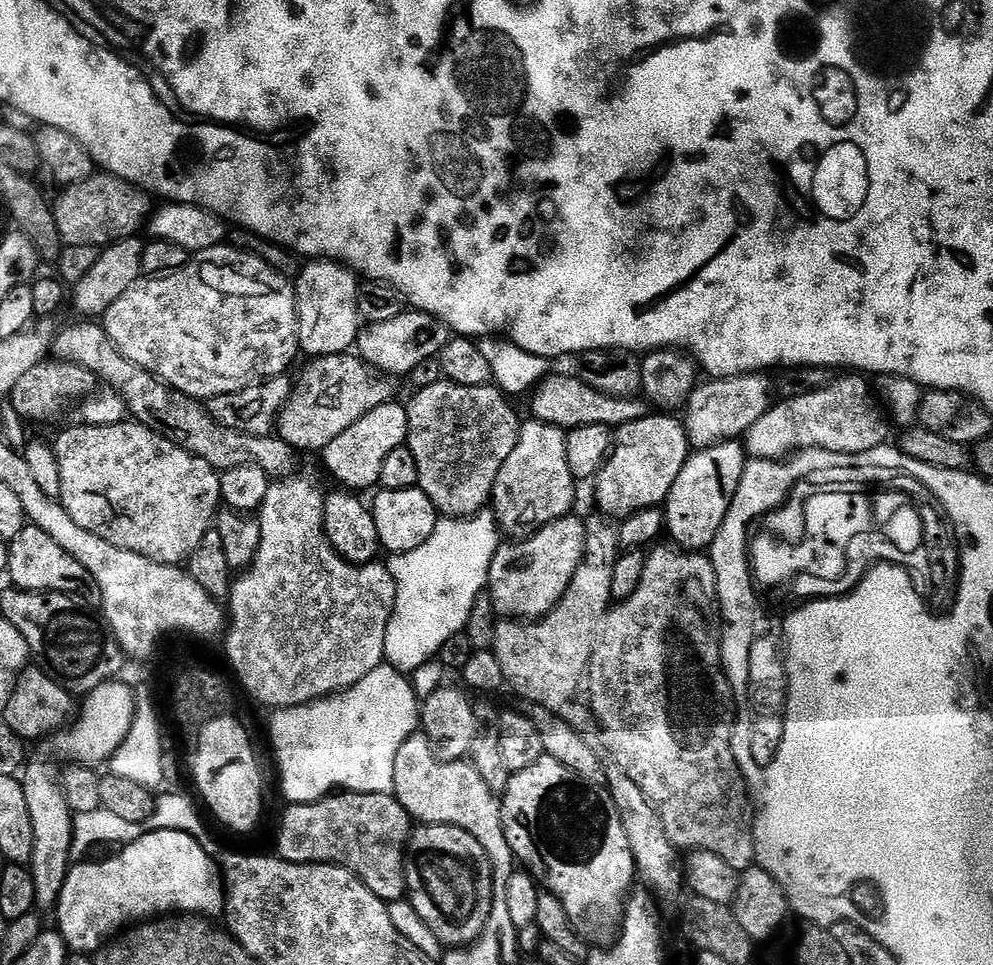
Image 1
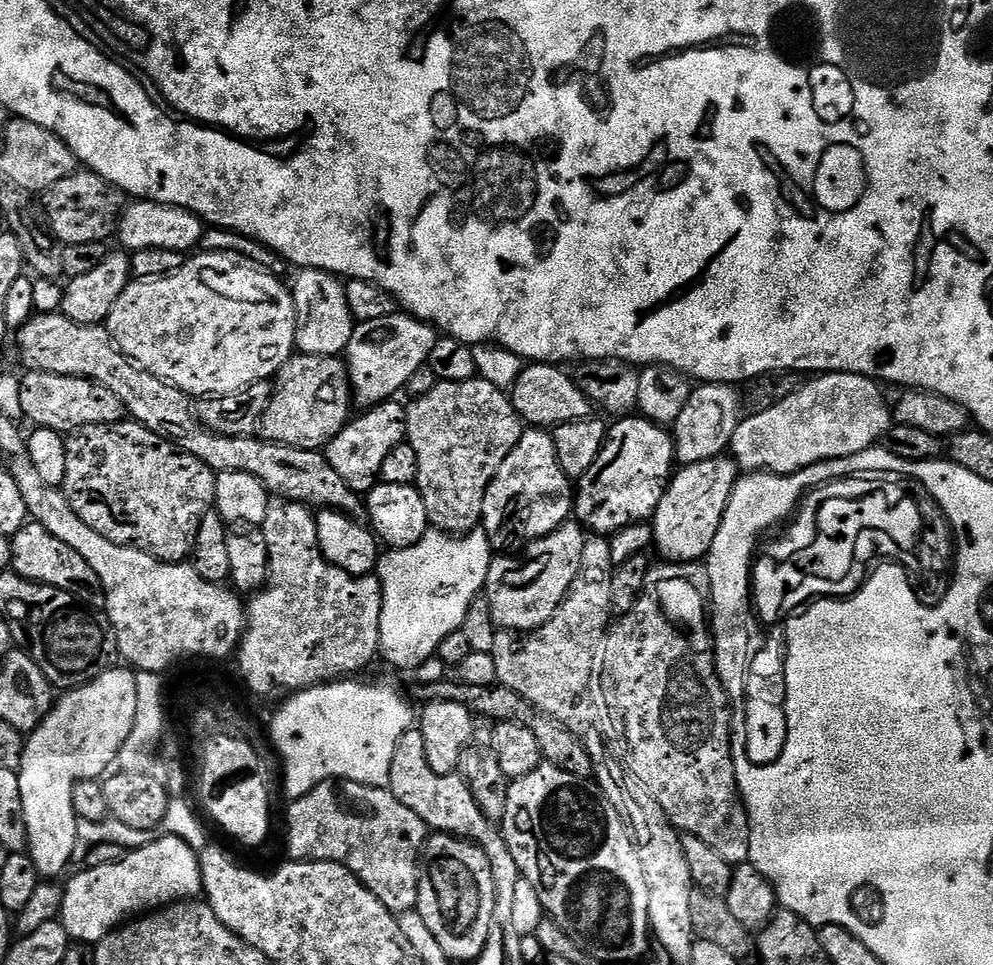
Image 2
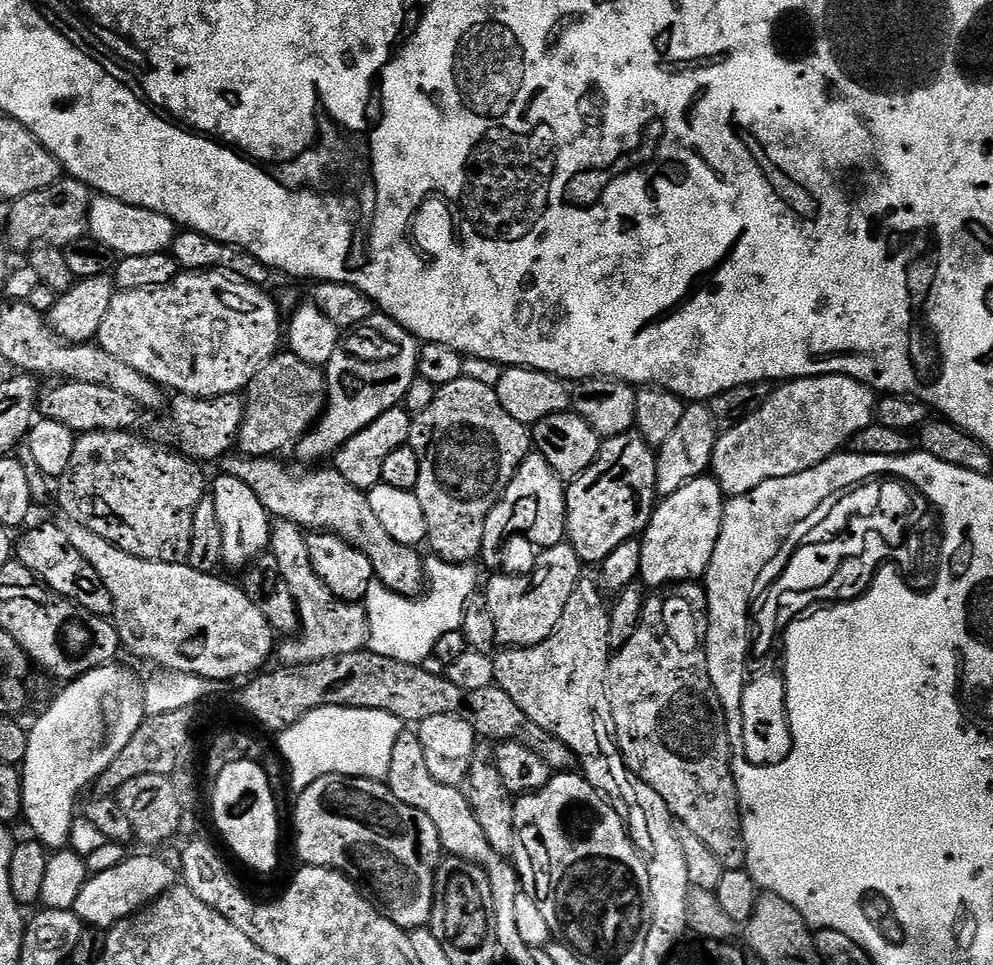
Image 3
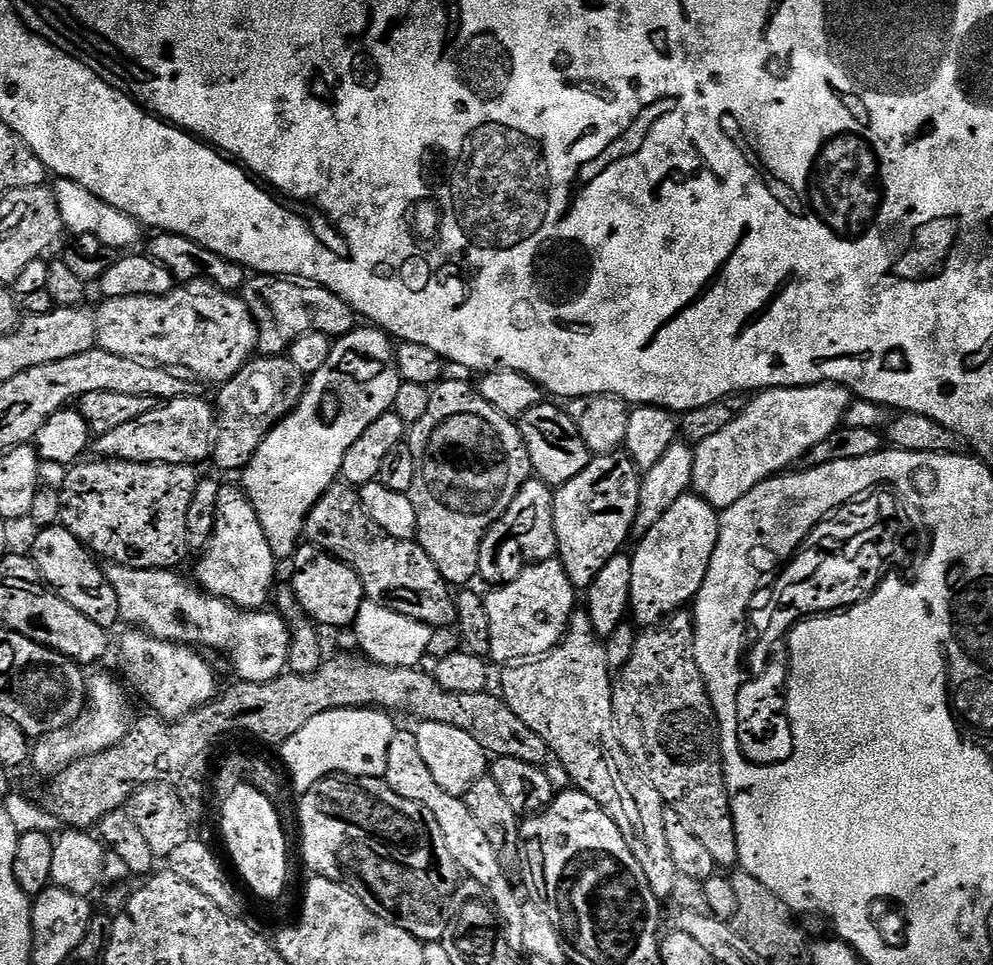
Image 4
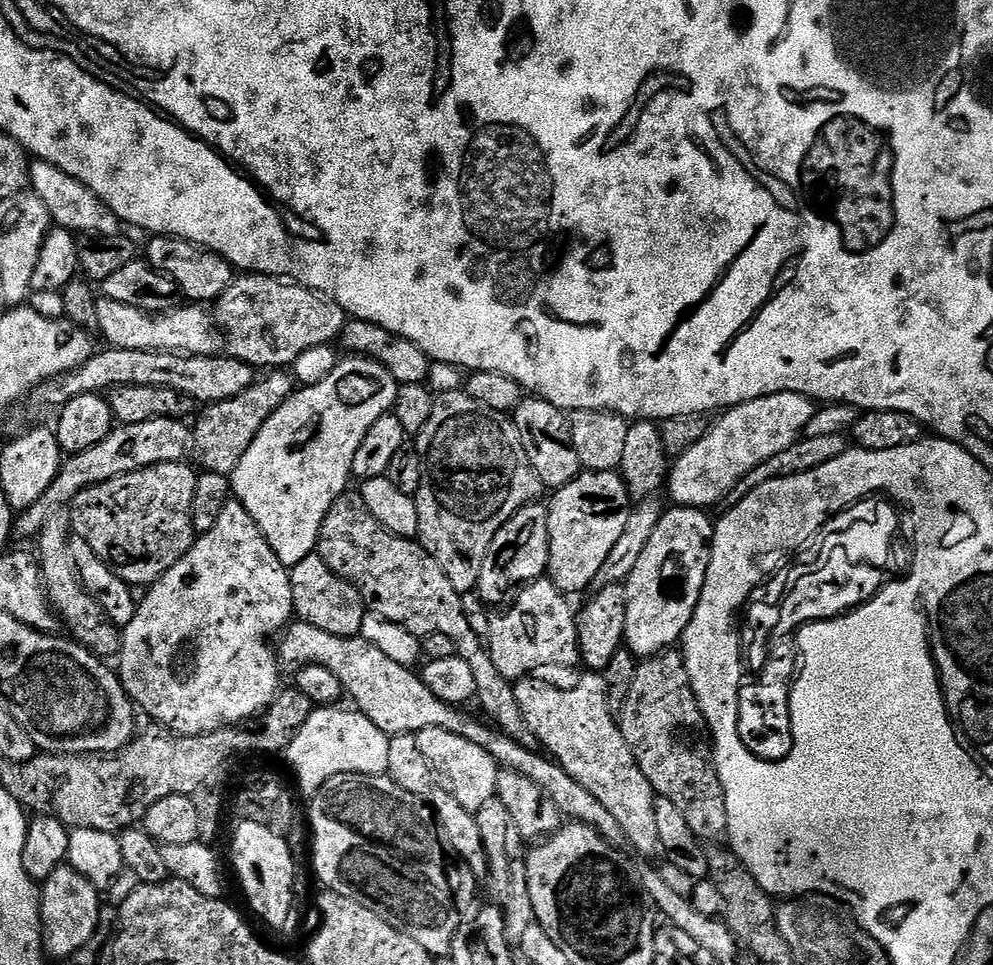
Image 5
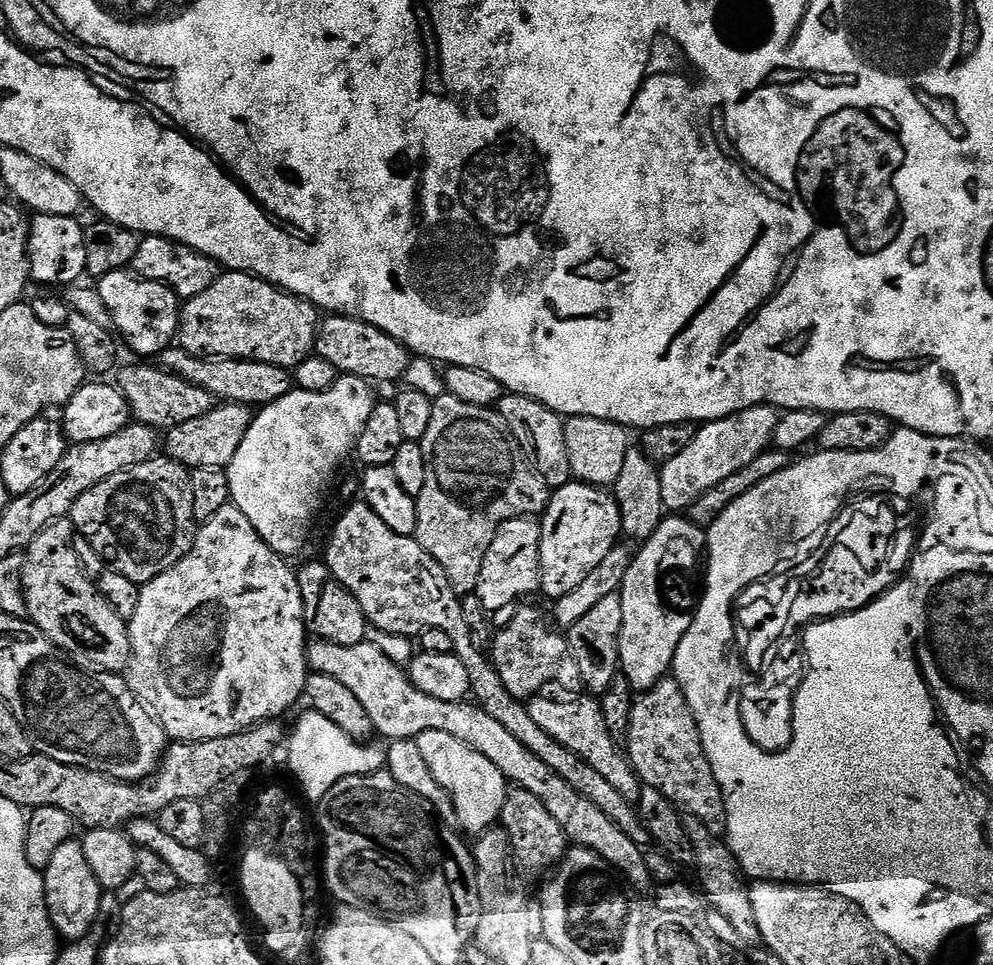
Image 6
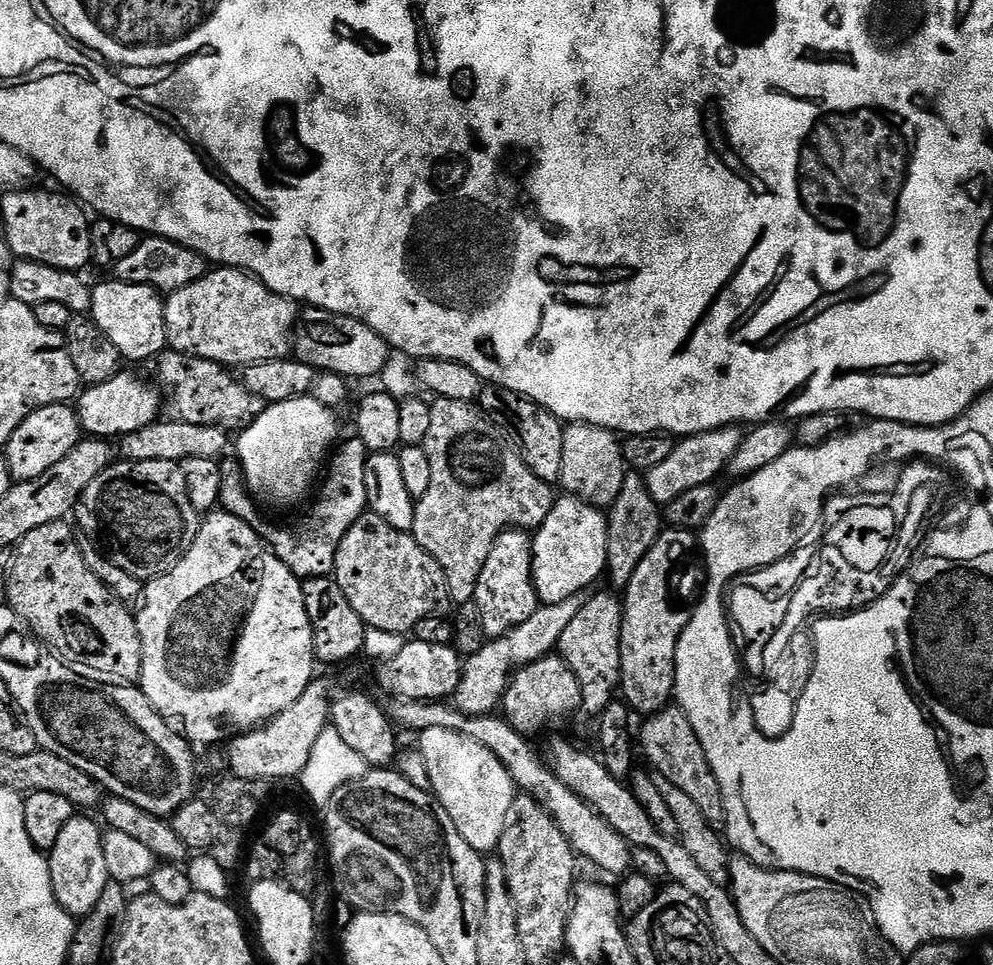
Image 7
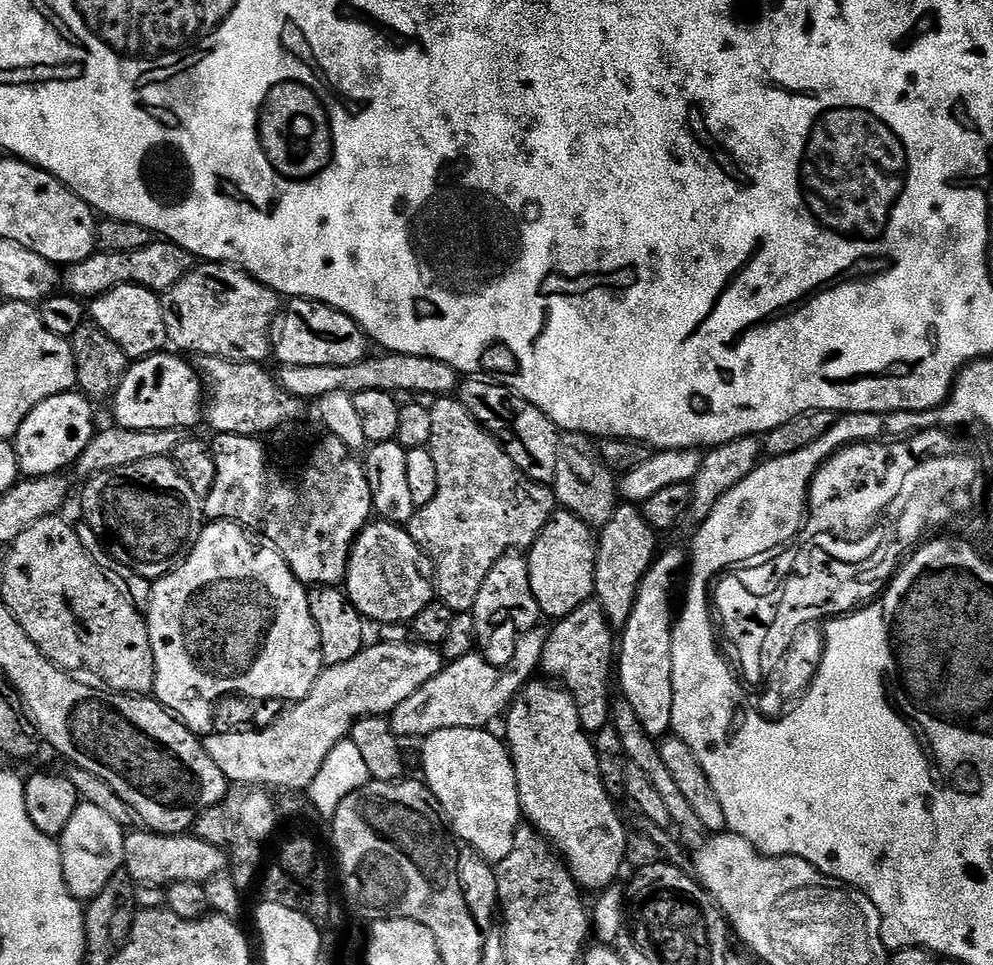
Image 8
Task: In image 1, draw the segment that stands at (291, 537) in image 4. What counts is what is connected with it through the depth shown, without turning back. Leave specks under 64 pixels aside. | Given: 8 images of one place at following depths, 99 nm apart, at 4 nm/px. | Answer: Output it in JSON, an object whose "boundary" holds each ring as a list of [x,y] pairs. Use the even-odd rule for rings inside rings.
{"boundary":[[[405,310],[398,314],[398,318],[390,318],[390,322],[378,322],[361,327],[355,347],[361,360],[374,364],[397,378],[404,378],[426,358],[439,356],[442,349],[448,345],[449,339],[450,329],[436,316]]]}

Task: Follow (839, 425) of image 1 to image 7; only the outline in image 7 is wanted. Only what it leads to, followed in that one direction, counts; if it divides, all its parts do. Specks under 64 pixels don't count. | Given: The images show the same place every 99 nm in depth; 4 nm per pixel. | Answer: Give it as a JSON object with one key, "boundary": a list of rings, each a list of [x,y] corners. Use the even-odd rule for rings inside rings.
{"boundary":[[[736,426],[715,428],[697,436],[683,437],[676,443],[674,450],[670,450],[666,459],[658,462],[658,466],[646,473],[650,498],[654,498],[656,504],[663,506],[674,502],[674,498],[679,498],[684,491],[694,490],[694,486],[713,483],[717,479],[715,476],[727,469],[734,450],[738,450],[742,441],[744,432]]]}

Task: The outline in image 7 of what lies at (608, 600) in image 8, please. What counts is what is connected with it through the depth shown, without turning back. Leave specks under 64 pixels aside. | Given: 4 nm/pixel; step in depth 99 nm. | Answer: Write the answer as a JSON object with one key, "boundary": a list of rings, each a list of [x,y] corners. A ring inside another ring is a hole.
{"boundary":[[[640,474],[625,475],[622,490],[618,490],[618,498],[610,511],[608,518],[608,567],[606,580],[613,584],[616,590],[628,587],[630,578],[634,578],[634,570],[638,570],[638,562],[646,558],[650,546],[659,538],[662,531],[662,508],[650,498],[647,479]]]}

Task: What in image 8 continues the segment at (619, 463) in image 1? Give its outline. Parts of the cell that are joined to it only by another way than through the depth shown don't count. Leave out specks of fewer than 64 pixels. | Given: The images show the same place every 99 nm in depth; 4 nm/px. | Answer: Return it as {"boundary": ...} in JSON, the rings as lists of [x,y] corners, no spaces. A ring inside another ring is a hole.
{"boundary":[[[557,510],[552,513],[552,519],[526,552],[530,570],[530,590],[545,617],[552,616],[553,621],[560,620],[564,616],[569,616],[574,610],[578,610],[587,600],[593,599],[596,590],[597,547],[598,536],[591,524],[582,522],[582,518],[578,518],[573,512]]]}

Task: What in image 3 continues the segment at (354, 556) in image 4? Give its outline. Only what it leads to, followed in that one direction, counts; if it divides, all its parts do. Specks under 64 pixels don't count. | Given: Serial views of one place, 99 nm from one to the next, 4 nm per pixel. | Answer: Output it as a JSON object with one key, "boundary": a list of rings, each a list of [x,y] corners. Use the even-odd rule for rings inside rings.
{"boundary":[[[229,454],[223,457],[223,464],[223,475],[246,482],[246,486],[258,494],[269,517],[289,520],[291,524],[305,530],[332,532],[362,550],[362,554],[366,554],[374,566],[375,579],[392,592],[415,597],[425,587],[424,560],[419,556],[419,551],[410,546],[402,546],[402,542],[394,542],[394,538],[390,538],[388,531],[378,523],[378,517],[368,501],[367,491],[358,486],[350,486],[350,482],[338,474],[335,466],[287,468],[280,458],[243,454]]]}

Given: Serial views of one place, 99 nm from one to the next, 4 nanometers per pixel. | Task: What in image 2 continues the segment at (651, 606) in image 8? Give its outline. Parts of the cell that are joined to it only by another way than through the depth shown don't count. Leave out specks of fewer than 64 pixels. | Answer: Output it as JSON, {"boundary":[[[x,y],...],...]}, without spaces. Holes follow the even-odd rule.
{"boundary":[[[728,454],[681,467],[673,475],[650,521],[655,551],[660,551],[665,561],[674,564],[703,561],[718,534],[718,526],[722,526],[728,499],[737,479],[736,461]]]}

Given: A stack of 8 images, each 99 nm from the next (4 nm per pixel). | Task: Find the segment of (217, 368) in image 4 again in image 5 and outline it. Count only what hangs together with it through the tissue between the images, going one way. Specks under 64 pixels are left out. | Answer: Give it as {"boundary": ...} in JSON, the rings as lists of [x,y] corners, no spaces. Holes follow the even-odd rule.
{"boundary":[[[103,298],[97,299],[98,332],[114,348],[150,350],[151,352],[183,352],[190,356],[215,356],[222,348],[222,334],[216,326],[213,313],[196,302],[169,308],[166,312],[143,312],[141,308],[126,306]]]}

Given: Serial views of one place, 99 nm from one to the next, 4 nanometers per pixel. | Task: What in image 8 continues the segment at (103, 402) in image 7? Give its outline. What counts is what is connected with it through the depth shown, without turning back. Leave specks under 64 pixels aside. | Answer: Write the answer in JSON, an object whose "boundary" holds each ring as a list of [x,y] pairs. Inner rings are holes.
{"boundary":[[[165,350],[135,361],[110,400],[115,427],[126,430],[185,430],[194,427],[199,420],[201,423],[206,412],[206,389],[199,372],[183,359],[187,360],[183,355]]]}

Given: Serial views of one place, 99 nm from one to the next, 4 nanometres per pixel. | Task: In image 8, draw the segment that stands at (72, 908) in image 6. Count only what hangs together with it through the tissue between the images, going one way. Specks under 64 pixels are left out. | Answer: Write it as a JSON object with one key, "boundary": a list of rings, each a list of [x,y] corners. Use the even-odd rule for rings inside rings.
{"boundary":[[[82,802],[76,807],[66,830],[59,836],[58,843],[62,858],[62,874],[66,878],[70,894],[74,894],[77,900],[87,902],[98,898],[98,894],[102,894],[102,890],[106,890],[108,883],[116,876],[121,875],[124,868],[125,835],[125,825],[114,822],[114,818],[110,818],[110,814],[106,814],[98,806],[90,806]]]}

